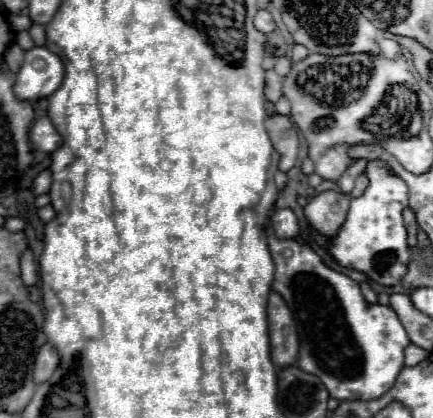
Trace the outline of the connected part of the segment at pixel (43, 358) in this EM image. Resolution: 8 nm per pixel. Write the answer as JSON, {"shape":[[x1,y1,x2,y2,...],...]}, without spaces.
{"shape":[[45,344,37,358,35,358,35,370,33,370,33,380,35,384,41,384,41,382,47,382,51,378,51,374,55,372,55,368,59,366,59,356,57,352,53,350,51,344]]}

